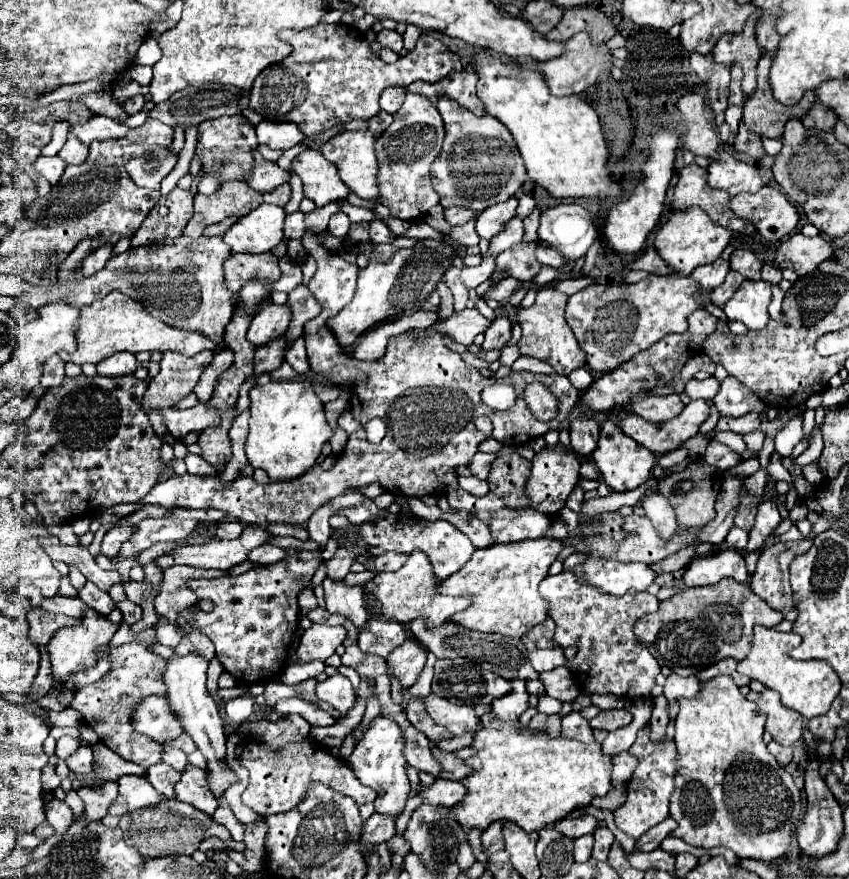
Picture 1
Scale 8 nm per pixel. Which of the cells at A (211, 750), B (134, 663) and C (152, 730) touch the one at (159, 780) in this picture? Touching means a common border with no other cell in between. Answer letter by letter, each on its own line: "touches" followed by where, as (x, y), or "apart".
A: apart
B: touches (152, 765)
C: apart

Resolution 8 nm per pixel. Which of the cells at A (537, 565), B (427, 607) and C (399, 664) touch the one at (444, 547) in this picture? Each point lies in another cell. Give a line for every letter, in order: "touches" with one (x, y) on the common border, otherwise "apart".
A: touches (461, 567)
B: touches (429, 560)
C: apart

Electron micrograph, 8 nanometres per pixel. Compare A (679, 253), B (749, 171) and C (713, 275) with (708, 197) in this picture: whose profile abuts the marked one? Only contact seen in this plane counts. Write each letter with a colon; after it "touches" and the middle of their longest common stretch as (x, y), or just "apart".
A: touches (705, 212)
B: touches (713, 187)
C: apart

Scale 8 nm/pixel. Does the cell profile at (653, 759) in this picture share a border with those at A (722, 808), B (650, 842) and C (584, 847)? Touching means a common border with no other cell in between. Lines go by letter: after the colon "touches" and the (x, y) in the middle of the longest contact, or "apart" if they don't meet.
A: touches (674, 778)
B: touches (652, 827)
C: apart

